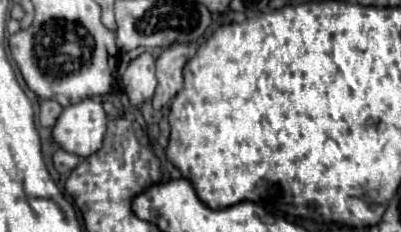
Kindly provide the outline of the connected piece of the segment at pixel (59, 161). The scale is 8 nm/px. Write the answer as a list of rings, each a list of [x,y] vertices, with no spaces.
[[[58,149],[58,151],[54,153],[54,167],[56,167],[56,171],[62,173],[62,175],[70,175],[70,171],[72,171],[78,163],[80,163],[80,157],[74,155],[74,153],[68,153],[68,151],[64,151],[64,149]]]

